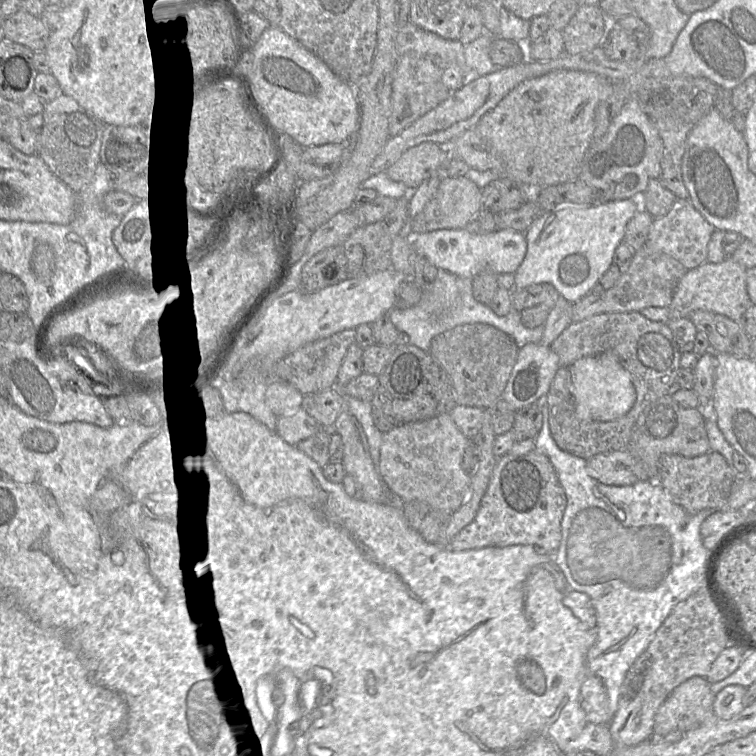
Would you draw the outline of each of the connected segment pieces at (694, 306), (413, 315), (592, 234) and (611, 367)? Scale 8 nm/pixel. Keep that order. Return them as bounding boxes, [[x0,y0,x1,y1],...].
[[668,257,753,321],[389,269,544,352],[514,199,641,303],[570,352,636,421]]

